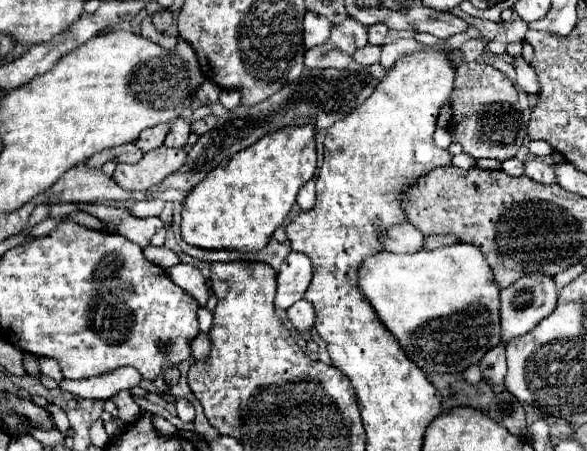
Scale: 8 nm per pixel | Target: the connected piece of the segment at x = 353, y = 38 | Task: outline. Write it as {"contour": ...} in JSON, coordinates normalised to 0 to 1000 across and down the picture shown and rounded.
{"contour":[[[600,40],[566,58],[566,75],[555,98],[525,106],[518,115],[518,142],[525,151],[589,151],[610,106],[627,98],[627,71],[613,49]]]}

